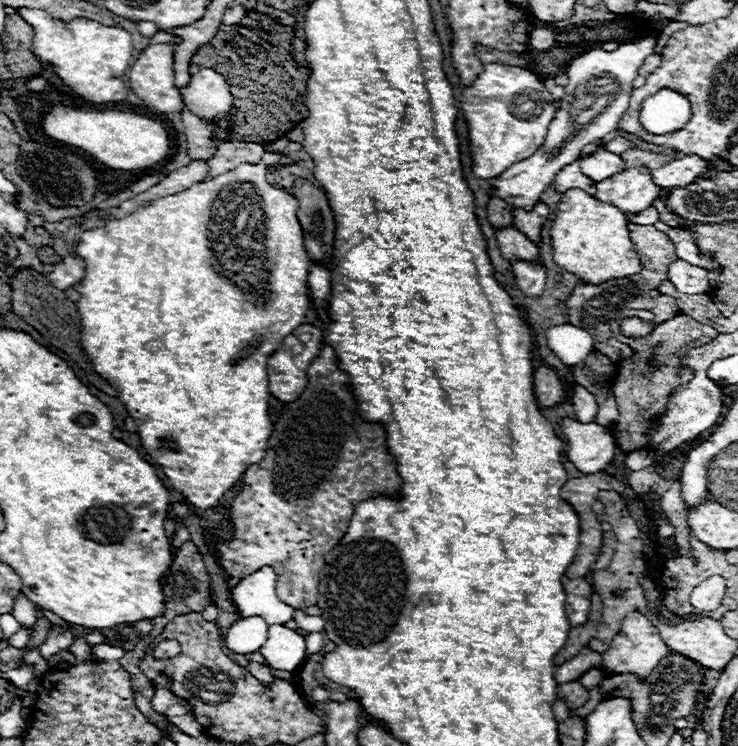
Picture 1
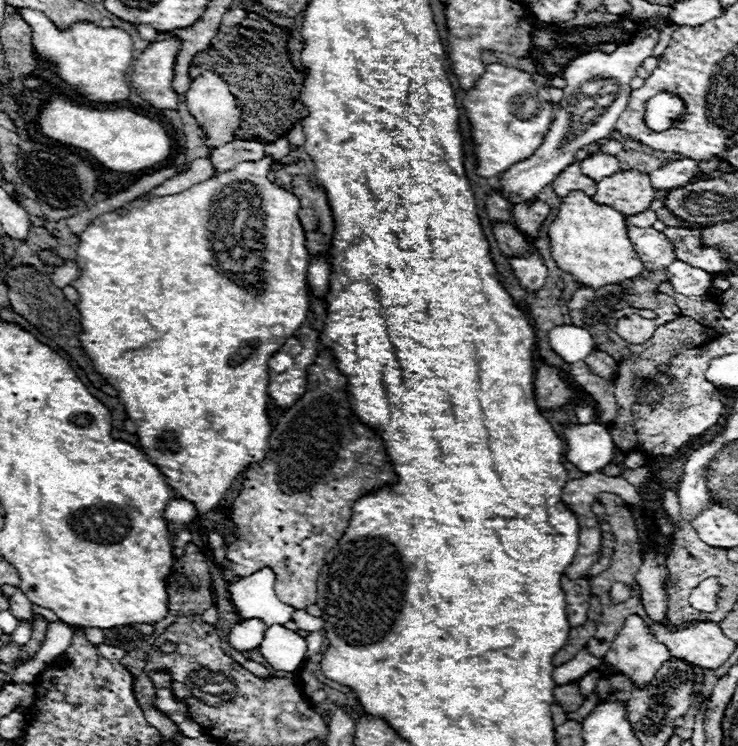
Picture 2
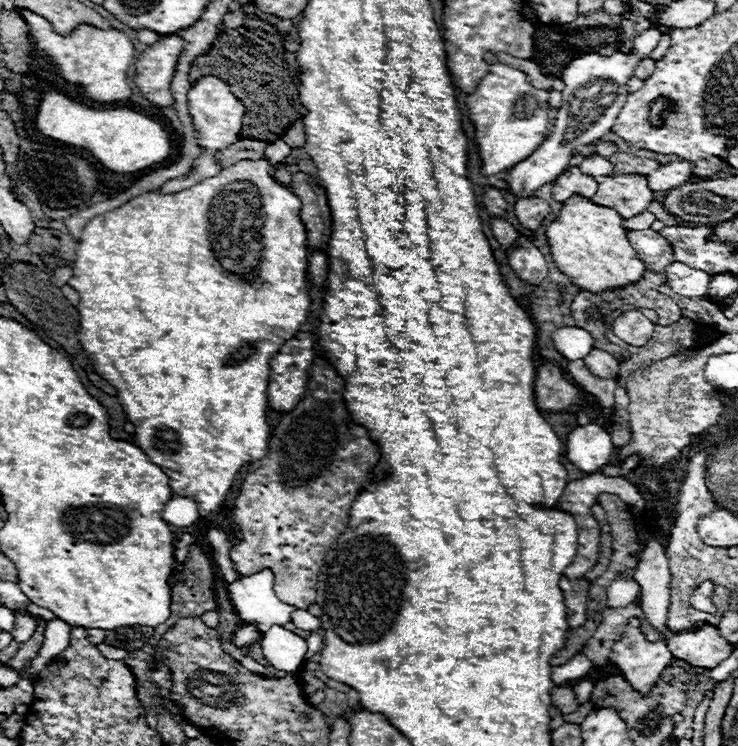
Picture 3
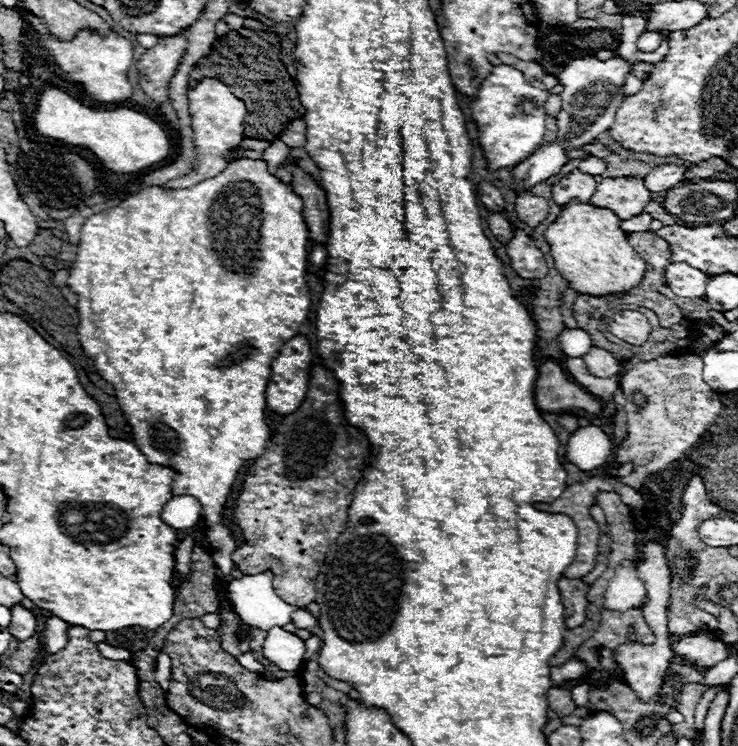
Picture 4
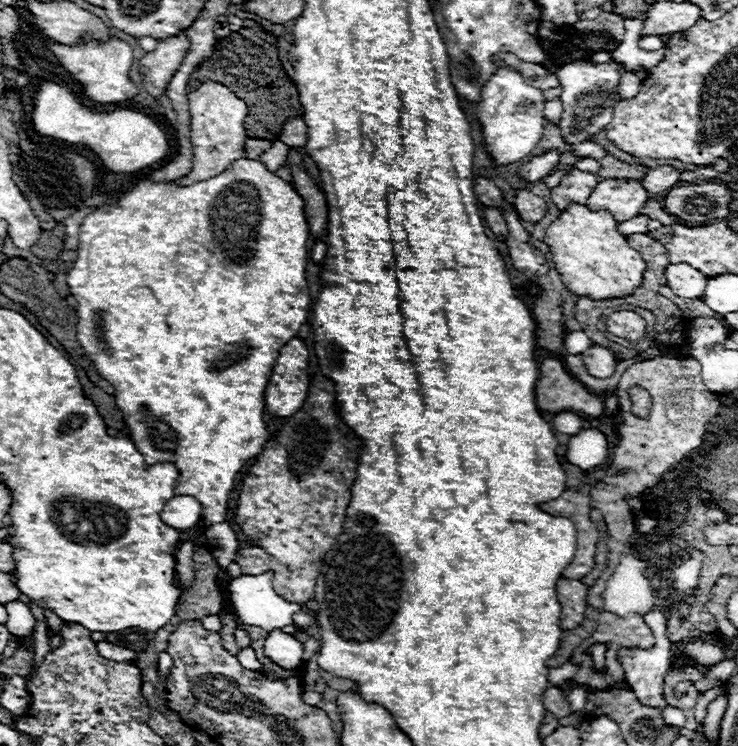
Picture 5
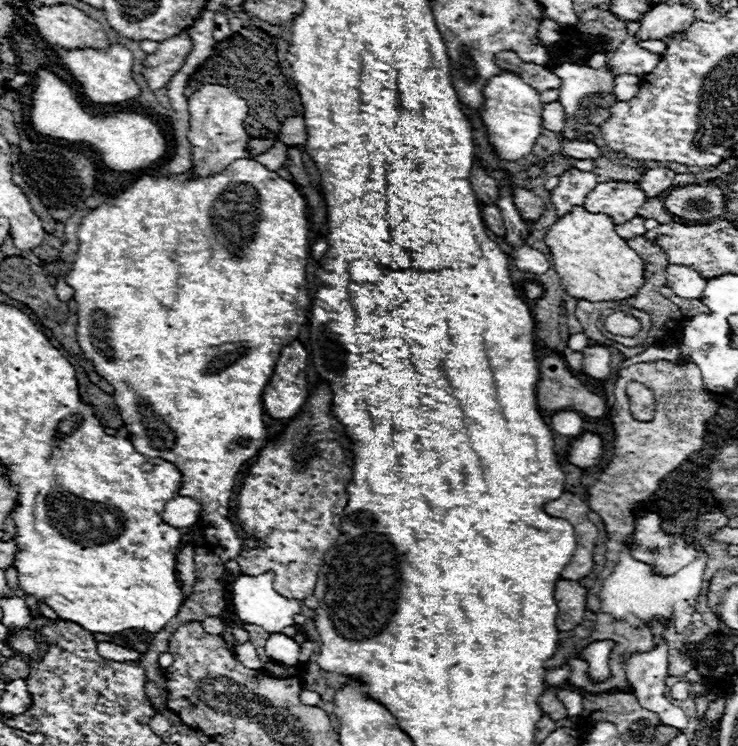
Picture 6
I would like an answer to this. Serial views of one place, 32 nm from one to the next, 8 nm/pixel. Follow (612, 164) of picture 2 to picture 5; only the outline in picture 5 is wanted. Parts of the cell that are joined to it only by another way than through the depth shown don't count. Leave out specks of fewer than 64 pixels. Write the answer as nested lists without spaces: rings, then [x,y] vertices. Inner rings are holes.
[[[582,158],[576,162],[576,168],[582,170],[582,172],[590,172],[590,174],[598,174],[602,170],[600,162],[594,160],[594,158]]]

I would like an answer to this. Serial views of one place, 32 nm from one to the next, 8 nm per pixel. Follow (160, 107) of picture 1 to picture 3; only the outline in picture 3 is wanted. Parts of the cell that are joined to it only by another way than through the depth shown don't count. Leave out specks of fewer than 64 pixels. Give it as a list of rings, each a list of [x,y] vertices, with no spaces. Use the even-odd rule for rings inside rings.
[[[176,34],[166,36],[162,40],[158,40],[154,46],[148,46],[140,58],[136,60],[136,76],[134,76],[134,84],[136,88],[142,92],[142,96],[152,102],[158,108],[166,108],[166,106],[174,106],[174,96],[170,92],[170,82],[174,78],[174,68],[176,68],[176,60],[180,56],[184,48],[184,40]]]

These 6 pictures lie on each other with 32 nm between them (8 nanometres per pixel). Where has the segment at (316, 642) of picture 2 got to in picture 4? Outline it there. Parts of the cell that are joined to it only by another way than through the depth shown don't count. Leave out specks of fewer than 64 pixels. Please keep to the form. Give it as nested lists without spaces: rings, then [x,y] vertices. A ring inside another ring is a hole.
[[[312,634],[312,636],[306,640],[306,654],[304,654],[304,660],[310,660],[316,652],[320,652],[320,648],[322,648],[322,638]]]

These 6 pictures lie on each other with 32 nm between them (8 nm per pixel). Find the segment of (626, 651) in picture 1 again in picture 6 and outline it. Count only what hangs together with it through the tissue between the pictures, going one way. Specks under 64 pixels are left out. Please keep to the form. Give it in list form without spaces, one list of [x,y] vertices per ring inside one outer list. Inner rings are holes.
[[[666,644],[654,646],[654,648],[648,650],[648,652],[634,652],[634,654],[630,654],[630,656],[626,658],[626,662],[624,662],[624,668],[626,668],[626,678],[628,678],[628,682],[630,682],[630,688],[632,688],[632,692],[636,694],[638,702],[640,702],[644,708],[658,712],[662,724],[666,724],[666,726],[674,726],[674,728],[678,728],[678,730],[686,728],[686,724],[688,724],[686,714],[684,714],[680,708],[672,706],[672,704],[668,702],[668,698],[664,696],[664,692],[666,692],[666,682],[664,682],[664,680],[666,680],[666,676],[668,676],[668,646],[666,646]]]

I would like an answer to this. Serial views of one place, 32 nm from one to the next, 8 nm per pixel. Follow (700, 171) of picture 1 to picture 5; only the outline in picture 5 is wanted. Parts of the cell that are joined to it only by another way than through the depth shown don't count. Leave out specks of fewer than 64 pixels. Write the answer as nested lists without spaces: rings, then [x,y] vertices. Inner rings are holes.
[[[656,166],[648,172],[648,176],[642,178],[642,184],[644,188],[648,190],[650,196],[658,194],[658,192],[664,192],[664,190],[670,190],[678,184],[680,180],[680,170],[672,168],[672,166]]]

